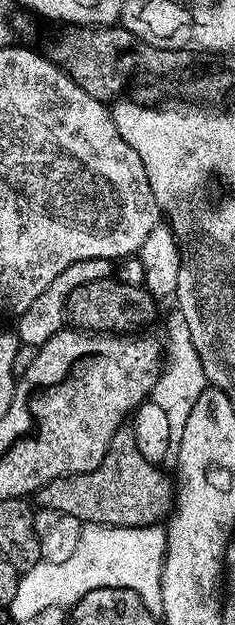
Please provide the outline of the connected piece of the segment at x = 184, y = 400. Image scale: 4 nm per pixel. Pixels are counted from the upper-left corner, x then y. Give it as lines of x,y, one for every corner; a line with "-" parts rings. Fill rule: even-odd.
177,309
171,310
171,314
166,321
166,333
168,335
168,337
166,336
168,362
161,377
157,379
156,385
153,386
150,401
159,405
160,409
167,414
169,443
164,455
163,466
172,471
178,465
180,442
184,433
184,425
187,424
188,414
191,413
192,405
199,399
200,393
206,390
208,384
203,366
200,363
199,354
196,353
195,346
192,345
191,334
184,313
180,313

